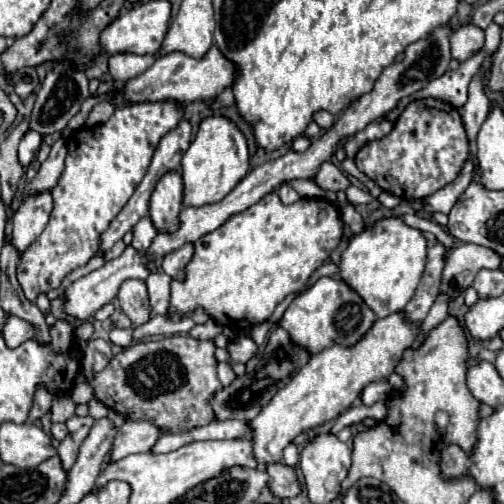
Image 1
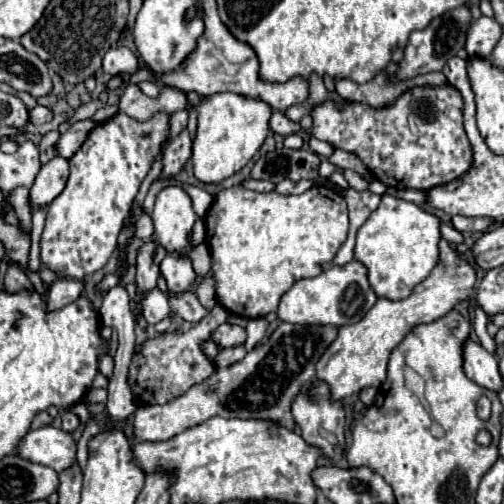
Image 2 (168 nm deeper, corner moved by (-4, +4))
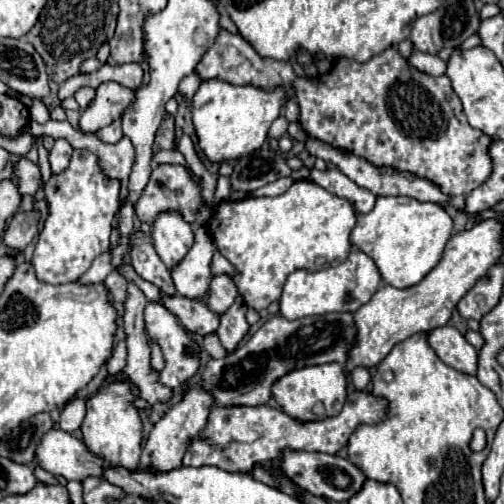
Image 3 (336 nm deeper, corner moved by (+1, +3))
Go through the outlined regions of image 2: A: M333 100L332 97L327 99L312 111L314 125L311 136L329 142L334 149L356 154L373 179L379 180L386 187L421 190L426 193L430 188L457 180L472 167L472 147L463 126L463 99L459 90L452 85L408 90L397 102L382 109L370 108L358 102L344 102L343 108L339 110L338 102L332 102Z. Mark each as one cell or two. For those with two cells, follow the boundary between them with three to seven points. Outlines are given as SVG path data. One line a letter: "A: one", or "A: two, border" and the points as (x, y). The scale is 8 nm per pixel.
A: one

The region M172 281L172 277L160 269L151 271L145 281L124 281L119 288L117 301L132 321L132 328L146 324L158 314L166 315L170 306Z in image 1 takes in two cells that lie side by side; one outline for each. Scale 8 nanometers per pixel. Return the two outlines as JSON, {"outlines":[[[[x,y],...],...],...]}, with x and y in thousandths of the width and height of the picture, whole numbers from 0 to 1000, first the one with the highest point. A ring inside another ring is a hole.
{"outlines":[[[[317,534],[300,538],[288,562],[294,573],[300,629],[317,623],[327,627],[337,607],[339,593],[339,548]]],[[[248,556],[238,567],[232,597],[262,637],[262,651],[274,651],[300,633],[294,573],[288,558]]]]}

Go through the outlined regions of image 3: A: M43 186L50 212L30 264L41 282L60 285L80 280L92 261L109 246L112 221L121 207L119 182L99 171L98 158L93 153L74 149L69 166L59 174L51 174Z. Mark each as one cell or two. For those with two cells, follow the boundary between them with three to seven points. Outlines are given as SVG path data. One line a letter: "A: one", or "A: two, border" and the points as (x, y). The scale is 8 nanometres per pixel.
A: one

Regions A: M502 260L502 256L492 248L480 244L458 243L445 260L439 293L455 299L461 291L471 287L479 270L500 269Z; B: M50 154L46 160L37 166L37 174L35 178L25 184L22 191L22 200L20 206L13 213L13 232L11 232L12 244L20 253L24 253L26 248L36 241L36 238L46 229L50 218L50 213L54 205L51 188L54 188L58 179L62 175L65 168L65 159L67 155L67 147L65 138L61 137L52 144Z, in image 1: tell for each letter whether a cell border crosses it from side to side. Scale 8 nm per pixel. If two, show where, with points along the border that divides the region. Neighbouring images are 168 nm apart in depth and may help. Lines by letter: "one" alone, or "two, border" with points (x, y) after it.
A: one
B: two, border (50, 189), (36, 192), (22, 196)

